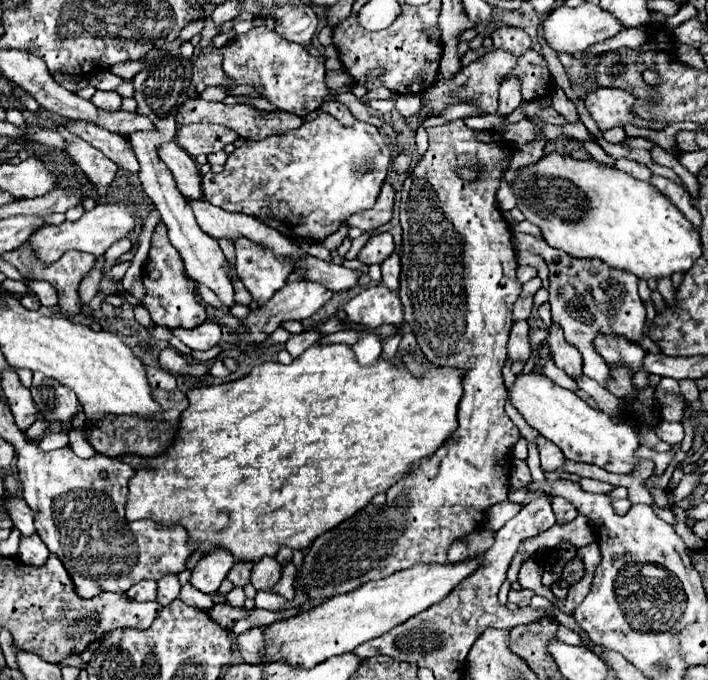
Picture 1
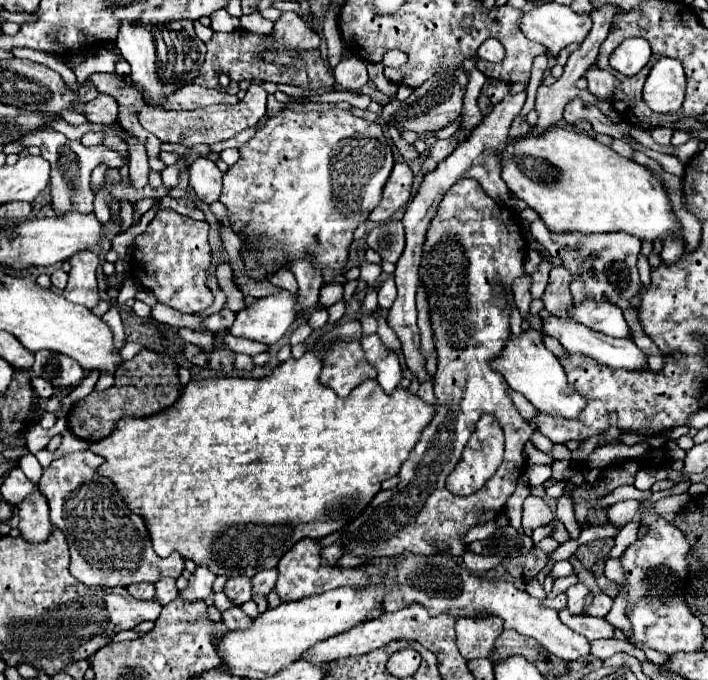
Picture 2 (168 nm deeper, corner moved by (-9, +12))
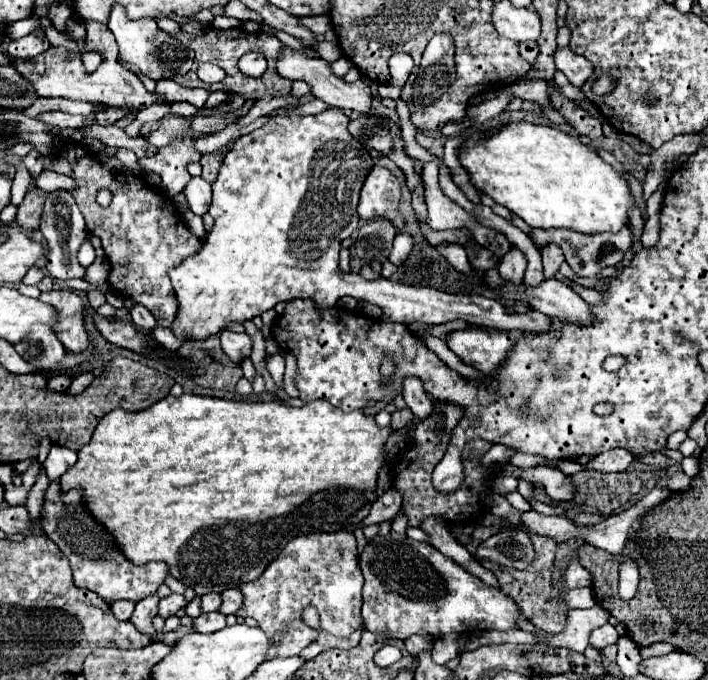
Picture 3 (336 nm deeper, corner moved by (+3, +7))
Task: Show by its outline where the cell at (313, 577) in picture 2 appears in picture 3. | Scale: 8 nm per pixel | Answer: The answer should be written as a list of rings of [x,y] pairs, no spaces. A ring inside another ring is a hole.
[[[346,531],[296,537],[256,581],[240,585],[240,591],[244,593],[244,607],[236,615],[254,617],[268,637],[276,637],[276,629],[284,629],[284,623],[292,625],[292,629],[280,637],[280,649],[276,649],[272,657],[298,655],[316,641],[320,631],[348,637],[362,625],[362,573],[356,559],[356,539]],[[310,605],[318,609],[320,629],[312,629],[302,621],[302,611]]]

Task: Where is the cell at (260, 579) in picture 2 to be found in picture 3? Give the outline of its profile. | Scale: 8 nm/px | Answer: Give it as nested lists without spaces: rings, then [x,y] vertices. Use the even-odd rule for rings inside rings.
[[[226,589],[226,591],[222,593],[222,597],[224,597],[224,605],[220,607],[220,611],[226,613],[226,615],[236,613],[236,611],[244,605],[244,595],[240,595],[240,593],[242,593],[240,589]]]

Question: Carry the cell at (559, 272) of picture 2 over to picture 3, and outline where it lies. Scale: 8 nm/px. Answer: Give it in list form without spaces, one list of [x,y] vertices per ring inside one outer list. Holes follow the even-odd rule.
[[[546,245],[542,249],[542,259],[544,259],[544,277],[554,279],[554,275],[558,273],[558,267],[564,261],[564,255],[562,255],[560,247],[558,245]]]

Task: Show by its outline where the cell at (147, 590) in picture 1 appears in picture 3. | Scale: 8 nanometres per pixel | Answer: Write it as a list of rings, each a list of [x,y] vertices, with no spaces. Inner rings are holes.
[[[118,599],[118,601],[114,601],[112,603],[112,613],[120,619],[120,621],[126,621],[126,619],[130,619],[130,615],[132,615],[132,611],[134,611],[134,601],[128,601],[128,599]]]

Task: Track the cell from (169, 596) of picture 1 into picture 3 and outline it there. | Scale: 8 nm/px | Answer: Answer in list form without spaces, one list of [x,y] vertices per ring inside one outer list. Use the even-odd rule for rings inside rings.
[[[152,593],[148,597],[144,597],[142,601],[136,603],[136,609],[132,613],[132,623],[136,625],[136,629],[140,629],[142,633],[150,635],[154,633],[154,627],[152,627],[152,617],[158,613],[158,593]]]

